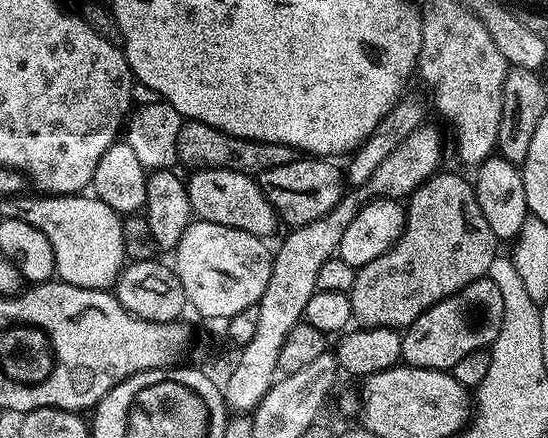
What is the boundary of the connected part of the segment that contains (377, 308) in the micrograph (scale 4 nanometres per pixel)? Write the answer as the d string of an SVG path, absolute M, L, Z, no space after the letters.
M444 171L431 175L409 195L405 204L406 224L402 236L383 255L376 257L376 261L368 261L368 265L355 270L354 284L348 294L354 310L353 318L361 326L411 327L416 317L420 317L432 305L452 297L472 281L487 278L492 261L499 258L500 240L480 209L475 184L462 175Z

